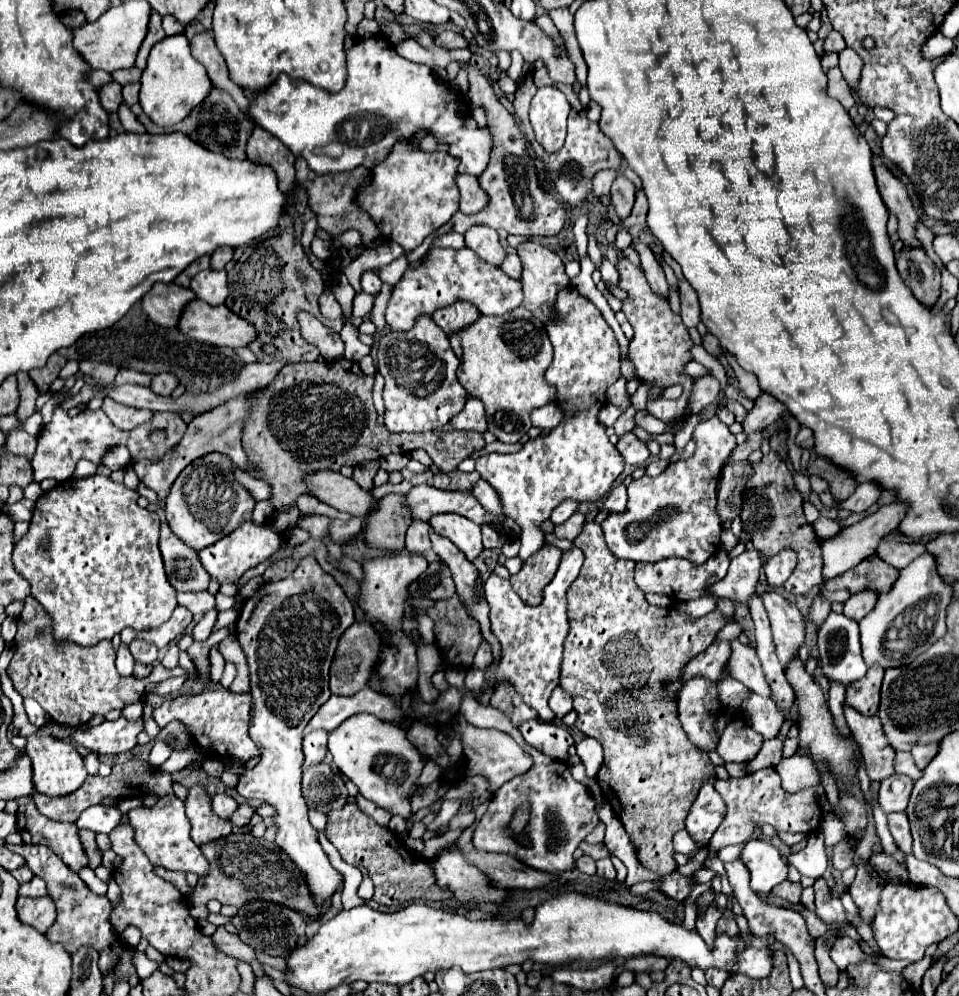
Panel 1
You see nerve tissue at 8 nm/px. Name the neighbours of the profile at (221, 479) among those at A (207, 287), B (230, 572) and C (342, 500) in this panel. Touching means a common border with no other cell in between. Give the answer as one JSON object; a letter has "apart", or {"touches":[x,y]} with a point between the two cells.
{"A":"apart","B":{"touches":[225,536]},"C":"apart"}

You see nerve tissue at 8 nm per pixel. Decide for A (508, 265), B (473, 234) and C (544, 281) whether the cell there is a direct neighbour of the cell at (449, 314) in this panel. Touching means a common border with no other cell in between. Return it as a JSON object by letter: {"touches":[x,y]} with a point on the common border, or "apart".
{"A":"apart","B":"apart","C":"apart"}

